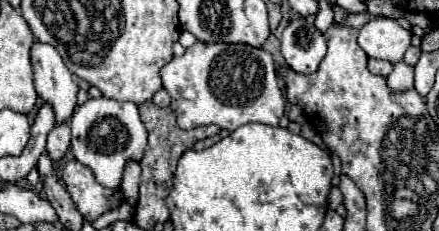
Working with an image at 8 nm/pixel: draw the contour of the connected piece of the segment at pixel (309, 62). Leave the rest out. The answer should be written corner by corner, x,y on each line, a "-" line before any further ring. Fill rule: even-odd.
297,16
289,22
281,36
281,54
291,70
299,74
311,74
319,68
323,56
327,54
327,40
323,32
309,26
305,18
-
301,34
307,34
307,42
301,42

